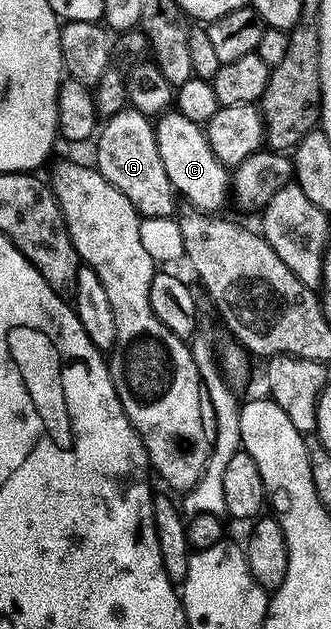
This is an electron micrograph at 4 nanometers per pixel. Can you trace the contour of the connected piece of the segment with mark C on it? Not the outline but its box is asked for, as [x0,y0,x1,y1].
[155,109,231,213]

